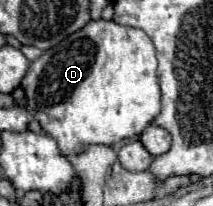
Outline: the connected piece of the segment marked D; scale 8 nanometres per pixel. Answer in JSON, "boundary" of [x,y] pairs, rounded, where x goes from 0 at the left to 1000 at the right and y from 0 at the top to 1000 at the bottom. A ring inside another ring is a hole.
{"boundary":[[[493,92],[418,102],[380,150],[221,238],[174,296],[146,306],[99,393],[99,432],[117,451],[117,519],[164,539],[164,578],[211,646],[268,675],[277,733],[305,762],[371,752],[418,704],[549,704],[596,665],[662,655],[756,529],[737,277],[709,189],[662,141],[568,131],[540,102]]]}

